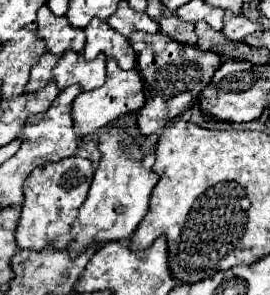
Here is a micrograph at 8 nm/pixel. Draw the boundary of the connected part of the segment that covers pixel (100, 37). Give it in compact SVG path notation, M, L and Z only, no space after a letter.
M95 17L85 27L85 35L87 35L87 43L85 43L85 49L83 49L85 59L97 57L97 53L101 51L107 57L117 59L121 69L133 69L137 65L135 51L129 45L127 37L121 37L121 33L117 33L115 29L109 29L107 21Z

